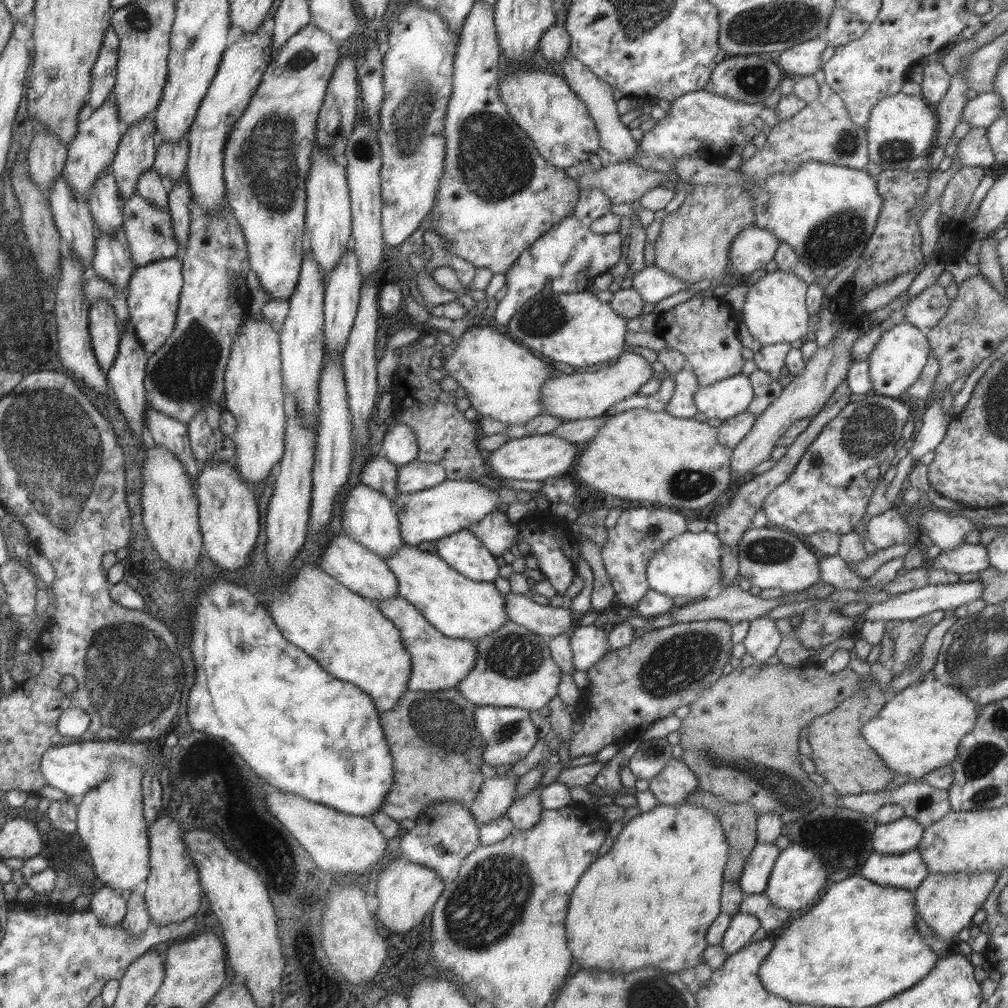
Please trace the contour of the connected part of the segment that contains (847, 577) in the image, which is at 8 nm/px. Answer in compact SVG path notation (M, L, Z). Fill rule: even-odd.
M820 555L820 581L832 584L836 589L856 592L864 579L858 573L850 571L848 563L842 557Z

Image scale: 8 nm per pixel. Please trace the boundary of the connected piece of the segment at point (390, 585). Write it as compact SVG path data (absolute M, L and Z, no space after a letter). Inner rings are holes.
M342 529L337 536L332 536L328 540L326 548L322 550L319 568L338 583L346 586L351 592L364 598L375 599L380 602L398 596L398 579L388 569L386 560L374 552L368 551L368 548L356 542Z

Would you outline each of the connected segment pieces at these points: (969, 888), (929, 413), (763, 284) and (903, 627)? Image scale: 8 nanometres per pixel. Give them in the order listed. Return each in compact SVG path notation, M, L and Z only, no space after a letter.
M951 872L942 874L930 873L922 884L914 891L916 904L915 910L930 926L931 930L937 934L942 942L951 944L952 938L964 928L971 927L974 914L983 908L984 901L992 892L999 877L998 872Z
M934 397L928 403L926 413L923 416L923 427L914 439L912 448L908 449L910 456L917 464L927 452L934 451L946 436L948 425L952 418L944 413L942 401Z
M777 269L766 273L747 292L743 306L743 321L750 334L763 345L777 342L792 343L806 335L809 318L806 297L809 285L793 272Z
M937 610L915 620L887 622L886 632L895 642L895 651L888 664L894 675L905 670L909 660L922 648L928 632L944 618L944 611Z

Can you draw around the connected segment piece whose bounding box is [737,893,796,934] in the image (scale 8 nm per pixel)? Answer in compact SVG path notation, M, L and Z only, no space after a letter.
M765 893L745 894L744 900L739 904L737 913L755 916L760 921L761 927L768 931L769 934L773 930L783 929L788 918L790 920L796 918L792 911L774 906Z

